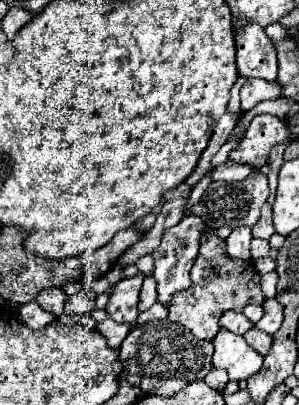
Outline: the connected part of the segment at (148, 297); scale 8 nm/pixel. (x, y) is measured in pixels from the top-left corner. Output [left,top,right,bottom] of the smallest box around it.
[139,277,157,311]

